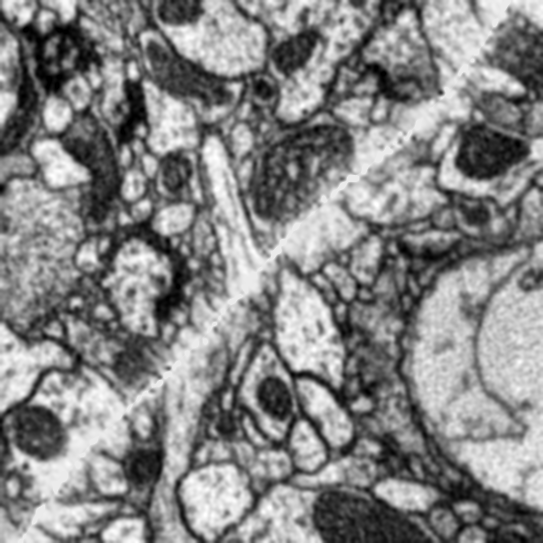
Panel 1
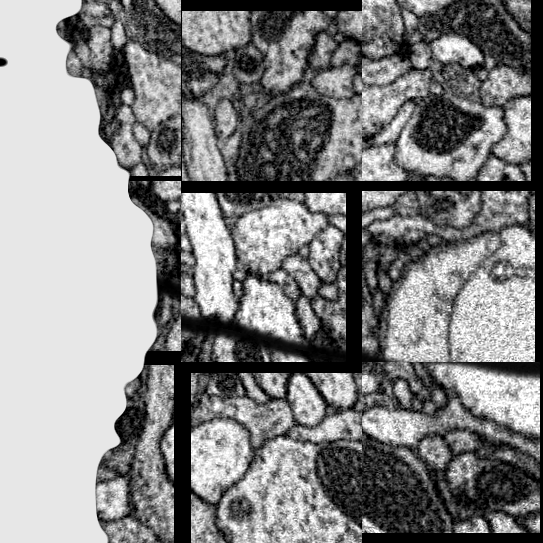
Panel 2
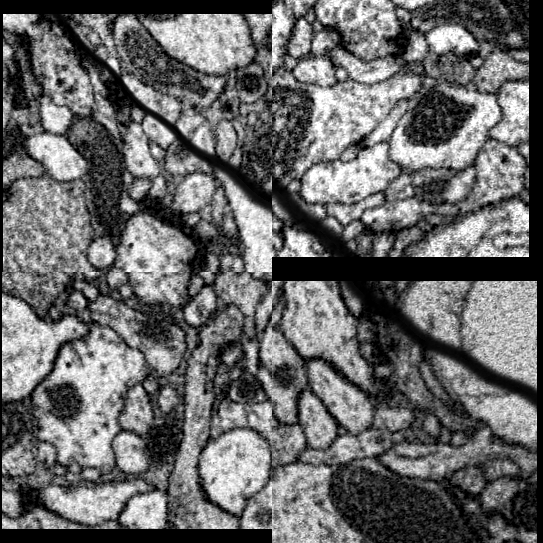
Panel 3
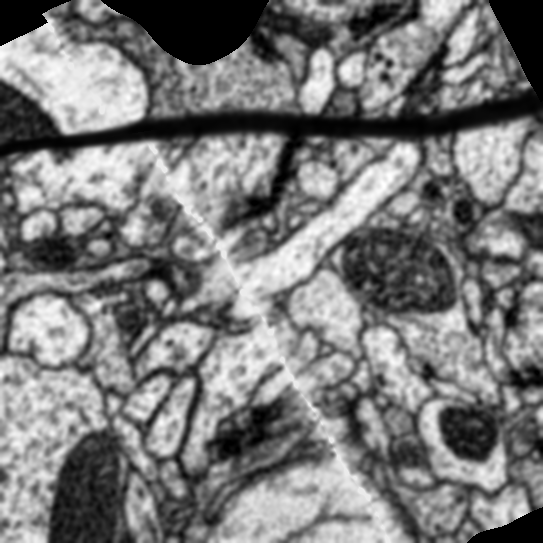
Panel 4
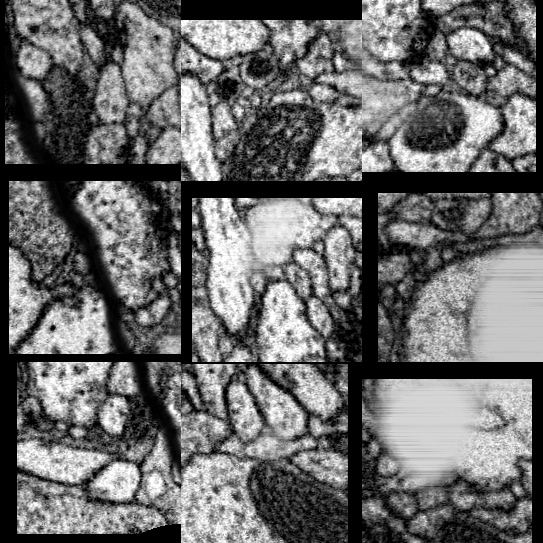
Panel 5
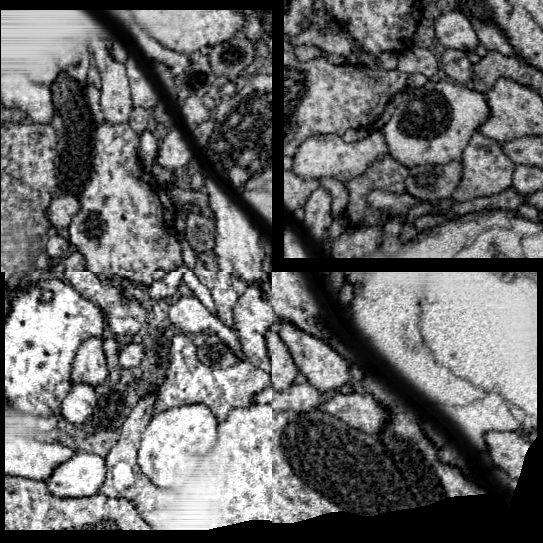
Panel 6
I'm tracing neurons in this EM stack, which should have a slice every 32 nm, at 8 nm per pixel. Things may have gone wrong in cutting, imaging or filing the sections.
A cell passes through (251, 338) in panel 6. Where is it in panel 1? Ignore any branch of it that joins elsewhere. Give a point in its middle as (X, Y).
(266, 391)

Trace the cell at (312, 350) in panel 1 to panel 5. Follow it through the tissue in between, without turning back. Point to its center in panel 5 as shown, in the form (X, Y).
(290, 350)

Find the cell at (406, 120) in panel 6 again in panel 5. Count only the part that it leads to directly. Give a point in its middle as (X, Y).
(443, 139)

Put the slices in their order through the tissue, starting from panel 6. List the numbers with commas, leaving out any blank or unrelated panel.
6, 5, 4, 3, 2, 1

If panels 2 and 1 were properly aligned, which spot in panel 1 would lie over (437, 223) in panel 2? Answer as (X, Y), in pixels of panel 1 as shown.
(470, 236)

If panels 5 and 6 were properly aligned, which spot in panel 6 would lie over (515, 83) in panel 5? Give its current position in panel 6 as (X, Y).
(502, 69)

